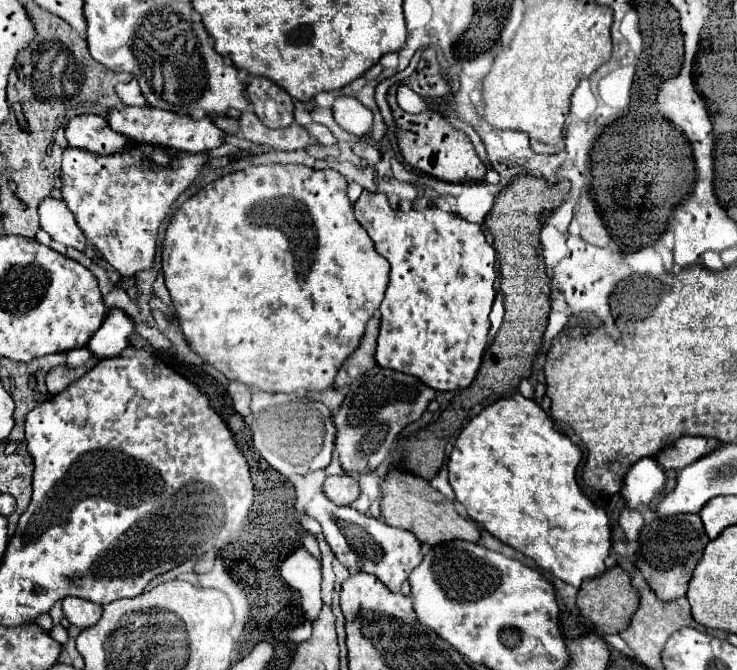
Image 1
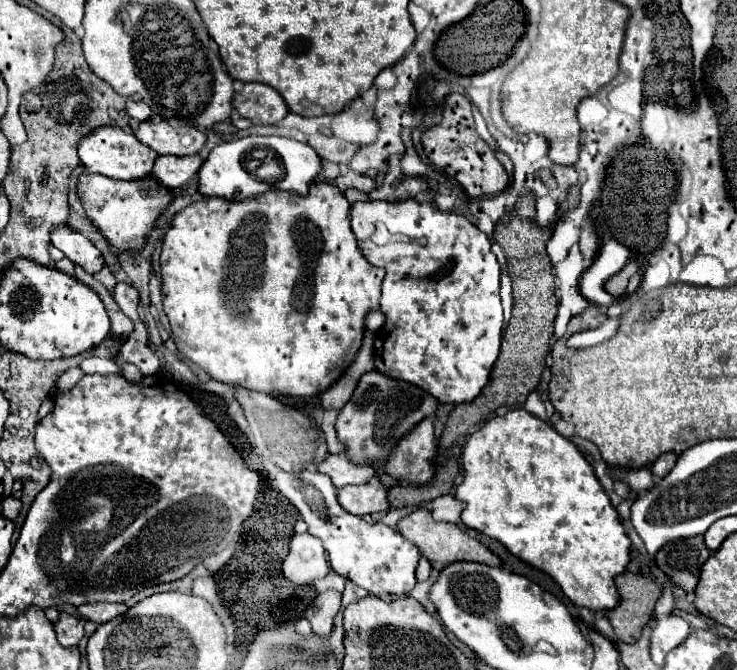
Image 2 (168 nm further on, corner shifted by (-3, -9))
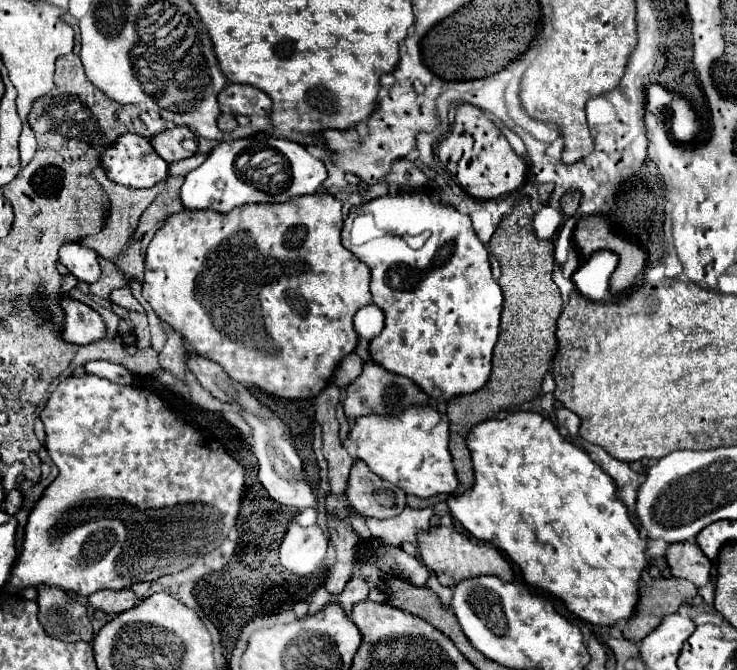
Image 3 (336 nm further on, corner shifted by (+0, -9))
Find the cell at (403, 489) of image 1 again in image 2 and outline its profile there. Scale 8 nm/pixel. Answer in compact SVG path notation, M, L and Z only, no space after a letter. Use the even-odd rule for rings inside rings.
M418 509L416 513L404 517L398 523L398 531L420 549L420 553L432 563L432 567L436 571L442 571L448 563L456 563L456 561L474 561L474 563L484 563L484 565L492 565L492 567L502 565L502 561L492 551L488 551L480 541L468 537L458 525L434 521L432 513L428 509Z

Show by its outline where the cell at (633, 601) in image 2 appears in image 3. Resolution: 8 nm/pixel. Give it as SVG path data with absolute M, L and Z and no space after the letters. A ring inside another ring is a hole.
M657 577L651 585L643 583L639 587L639 603L635 613L627 619L623 627L623 637L639 643L645 639L665 615L677 613L679 605L697 595L697 587L685 579Z

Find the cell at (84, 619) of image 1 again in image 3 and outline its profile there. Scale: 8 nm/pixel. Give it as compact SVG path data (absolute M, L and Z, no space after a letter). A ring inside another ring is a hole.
M131 589L121 591L97 591L89 595L89 605L93 609L105 611L105 613L123 613L131 609L137 603L137 597Z

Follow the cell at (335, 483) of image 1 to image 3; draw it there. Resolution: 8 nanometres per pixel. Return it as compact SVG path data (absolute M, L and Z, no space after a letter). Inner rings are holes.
M357 459L351 467L345 497L363 517L389 519L405 509L405 493L377 477L361 459Z

